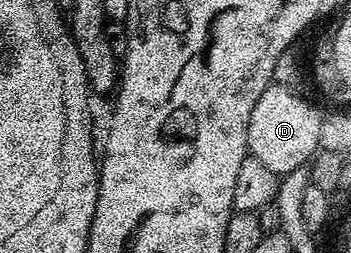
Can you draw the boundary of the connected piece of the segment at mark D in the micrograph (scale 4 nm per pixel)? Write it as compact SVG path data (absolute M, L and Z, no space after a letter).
M271 84L263 96L255 100L255 108L251 111L251 124L247 124L249 154L278 176L290 174L295 168L305 166L317 153L322 145L321 128L322 115L317 115L311 103L304 102L290 87Z

